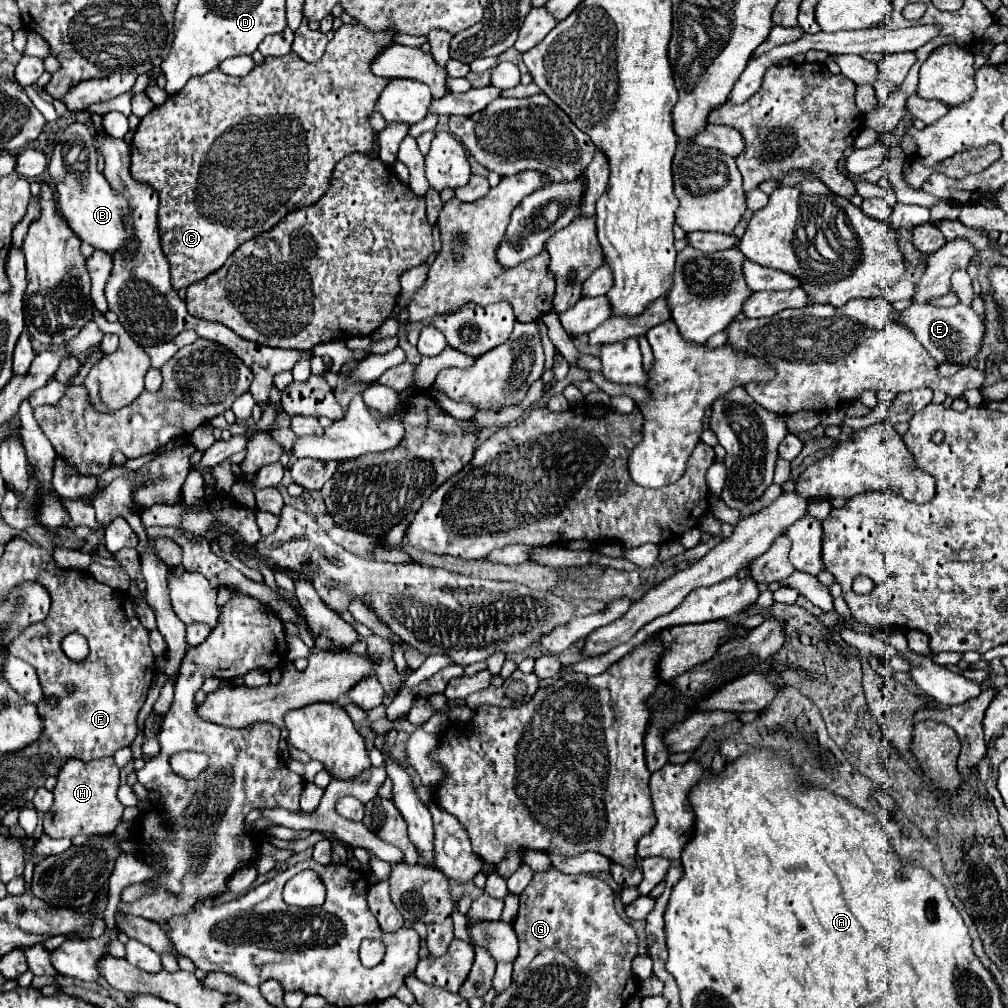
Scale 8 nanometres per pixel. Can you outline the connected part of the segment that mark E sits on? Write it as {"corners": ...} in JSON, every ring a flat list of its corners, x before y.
{"corners":[[911,304,907,310,899,312,897,320,913,332,913,336,923,344,923,348,939,362,951,362,957,366,967,366,969,360,979,356,981,340,985,336,985,316,977,314,971,306,955,304,949,308,937,308,929,304]]}

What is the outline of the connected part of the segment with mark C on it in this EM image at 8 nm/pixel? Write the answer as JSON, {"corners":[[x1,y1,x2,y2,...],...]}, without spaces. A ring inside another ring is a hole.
{"corners":[[359,22,357,24,343,24,339,30,335,30,335,34,333,34,331,42,327,44,327,50,319,62,313,62,313,64,303,62,295,52,291,52,291,54,281,56,281,58,267,56,263,64,257,64,243,78,225,76,219,68,215,68,213,72,209,72,205,76,195,76,193,80,189,80,189,84,185,84,185,88,181,92,169,96,165,104,153,108,141,120,141,124,133,136,133,142,131,142,131,176,133,176,133,180,155,188,155,192,159,194,157,226,159,226,161,250,163,250,163,254,171,266,171,284,175,290,189,288,189,284,201,282,211,272,217,272,225,264,225,260,235,252,235,248,239,248,243,242,269,232,289,212,313,206,317,200,321,200,321,196,325,196,325,192,329,190,333,168,341,158,345,158,353,152,371,154,375,132,369,124,369,114,373,112,377,96,383,92,383,88,387,84,385,78,373,76,371,64,381,54,381,50,385,50,385,46,393,44,393,38,397,34,399,32,393,32,393,28,389,28,389,32,369,32,369,28,361,26]]}

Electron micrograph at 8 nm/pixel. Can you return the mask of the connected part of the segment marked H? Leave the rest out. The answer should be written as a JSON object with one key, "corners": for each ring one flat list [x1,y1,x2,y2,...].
{"corners":[[101,758,91,762,67,760,57,776,53,790,55,802,43,816,45,834,51,838,75,838,77,834,111,834,121,822,123,806,117,800,119,768,113,758]]}

